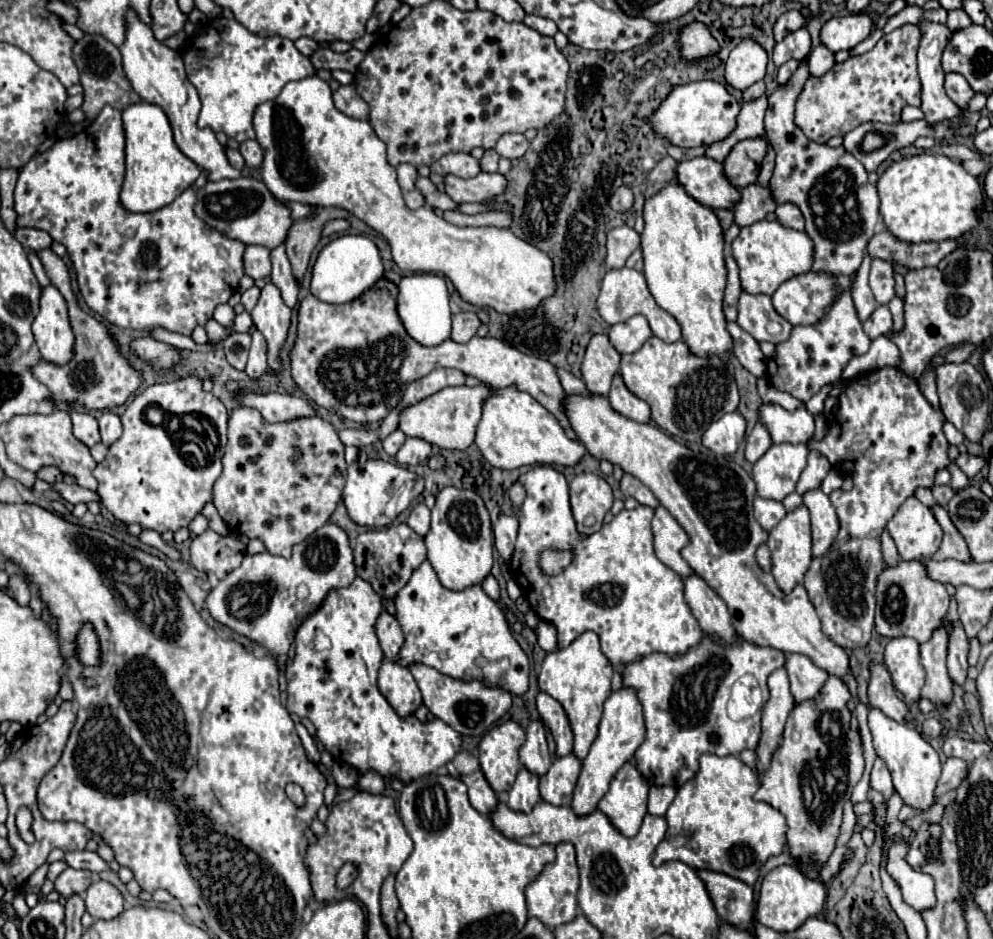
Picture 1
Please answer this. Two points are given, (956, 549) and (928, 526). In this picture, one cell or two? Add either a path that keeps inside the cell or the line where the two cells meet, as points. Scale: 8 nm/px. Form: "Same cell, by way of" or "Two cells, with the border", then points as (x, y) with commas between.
Two cells, with the border (932, 508), (933, 516), (936, 517), (941, 528), (944, 530), (940, 549), (934, 553), (933, 558)

